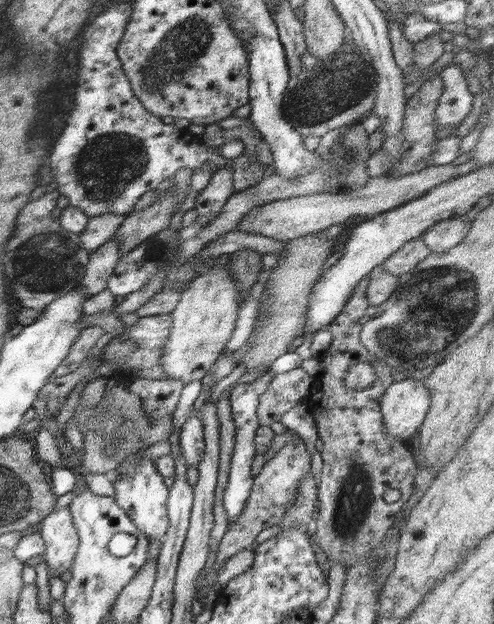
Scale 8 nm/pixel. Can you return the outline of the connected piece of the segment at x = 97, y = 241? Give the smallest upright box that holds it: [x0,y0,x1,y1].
[79,214,126,253]

